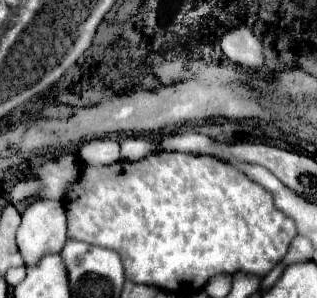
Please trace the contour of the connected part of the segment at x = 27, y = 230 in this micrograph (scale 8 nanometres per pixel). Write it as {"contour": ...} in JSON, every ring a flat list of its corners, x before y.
{"contour":[[35,200,23,212,17,228,17,246,27,266,49,252,61,252,67,242,67,216,63,200]]}

